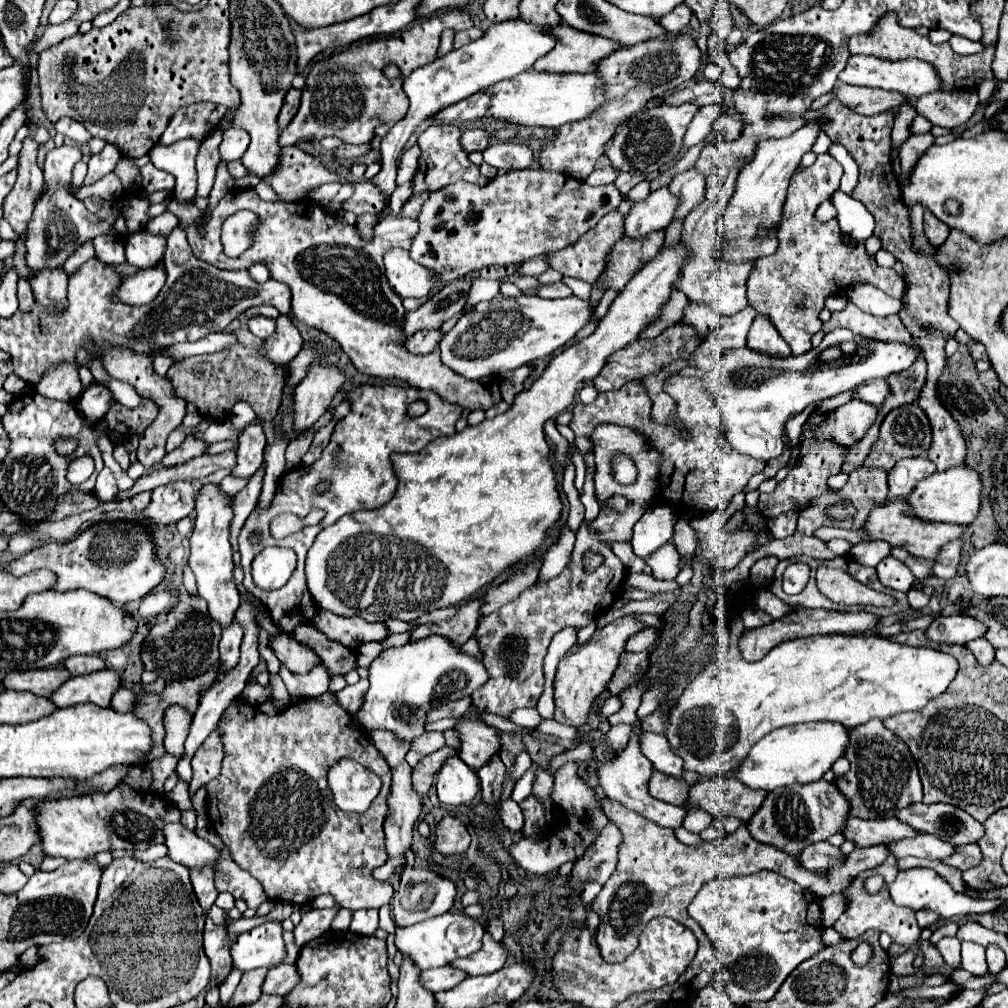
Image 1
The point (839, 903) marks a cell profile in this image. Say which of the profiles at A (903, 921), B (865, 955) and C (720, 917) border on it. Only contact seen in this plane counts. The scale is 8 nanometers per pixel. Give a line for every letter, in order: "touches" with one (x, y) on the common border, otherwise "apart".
A: touches (845, 909)
B: apart
C: touches (821, 913)

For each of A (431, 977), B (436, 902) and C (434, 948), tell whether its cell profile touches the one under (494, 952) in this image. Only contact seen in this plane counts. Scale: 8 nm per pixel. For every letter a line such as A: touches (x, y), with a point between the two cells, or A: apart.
A: touches (458, 969)
B: apart
C: touches (470, 954)

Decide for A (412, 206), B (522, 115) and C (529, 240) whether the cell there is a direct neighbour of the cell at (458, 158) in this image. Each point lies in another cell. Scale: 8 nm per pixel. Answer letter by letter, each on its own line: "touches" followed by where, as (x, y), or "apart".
A: touches (421, 192)
B: touches (452, 122)
C: touches (460, 180)

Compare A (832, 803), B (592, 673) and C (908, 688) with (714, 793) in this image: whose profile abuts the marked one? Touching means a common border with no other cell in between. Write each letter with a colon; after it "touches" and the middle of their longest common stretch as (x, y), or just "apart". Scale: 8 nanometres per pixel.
A: touches (758, 808)
B: apart
C: touches (718, 775)

